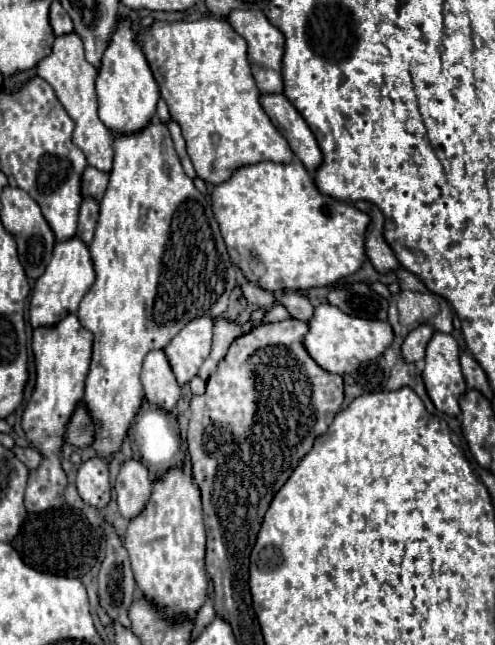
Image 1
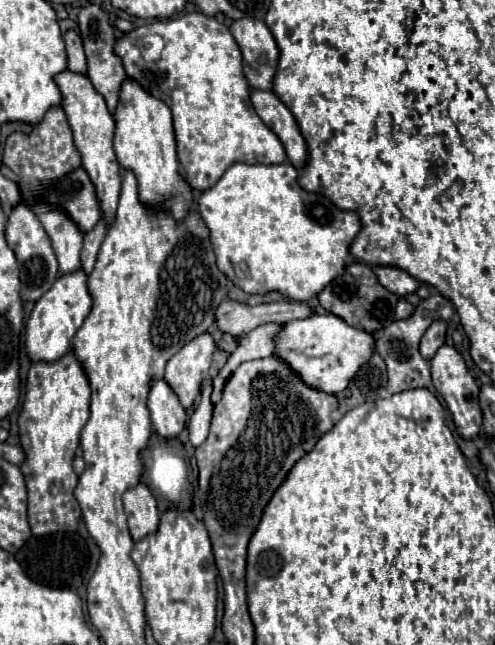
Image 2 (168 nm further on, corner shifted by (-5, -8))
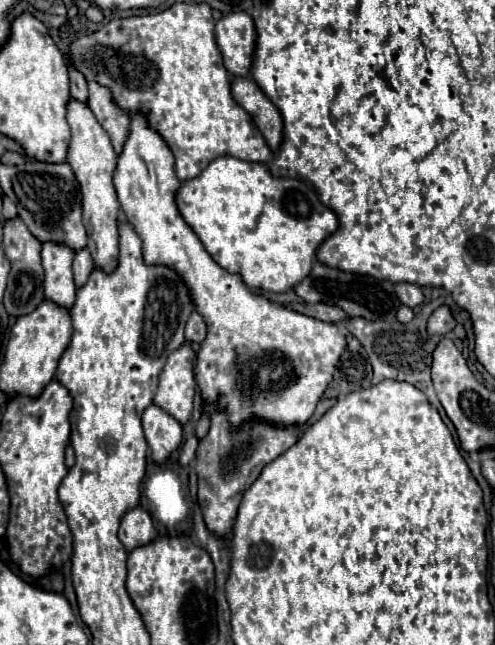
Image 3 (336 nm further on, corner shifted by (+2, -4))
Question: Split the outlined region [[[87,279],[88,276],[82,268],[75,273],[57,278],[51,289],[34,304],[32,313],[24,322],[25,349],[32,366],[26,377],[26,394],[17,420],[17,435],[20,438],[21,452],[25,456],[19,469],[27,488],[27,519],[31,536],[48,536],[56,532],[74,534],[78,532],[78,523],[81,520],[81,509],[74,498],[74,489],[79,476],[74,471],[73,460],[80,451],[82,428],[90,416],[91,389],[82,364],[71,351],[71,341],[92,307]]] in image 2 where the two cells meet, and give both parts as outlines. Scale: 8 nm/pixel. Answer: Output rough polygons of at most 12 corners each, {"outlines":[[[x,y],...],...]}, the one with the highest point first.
{"outlines":[[[82,268],[57,278],[24,322],[33,363],[58,361],[90,313]],[[70,350],[31,363],[18,417],[31,536],[78,532],[91,389]]]}

